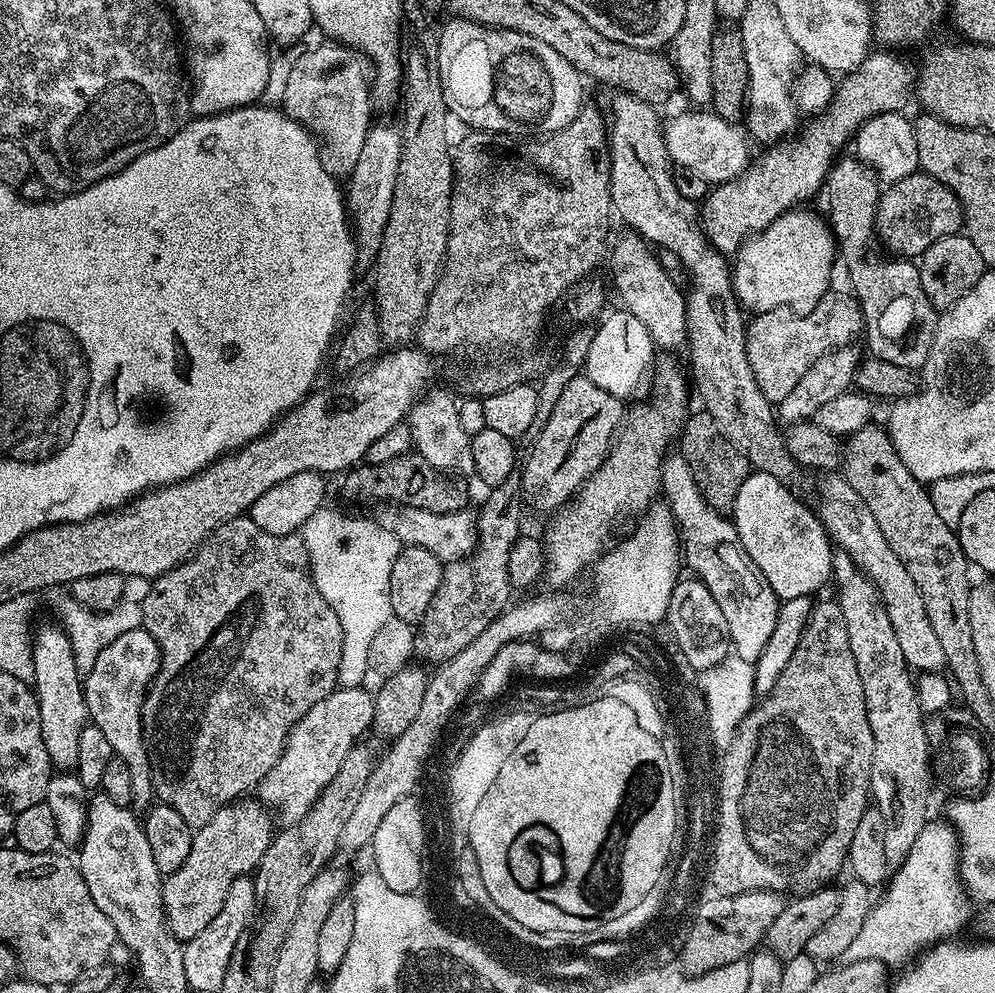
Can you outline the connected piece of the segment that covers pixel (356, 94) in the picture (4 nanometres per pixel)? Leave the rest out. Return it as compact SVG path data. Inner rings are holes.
M335 42L323 43L317 48L310 49L309 52L302 53L293 62L292 69L289 70L288 77L284 80L282 111L291 120L297 120L304 125L313 136L322 141L320 159L324 161L324 169L334 178L347 178L352 175L354 166L358 162L358 154L362 154L362 142L366 142L368 129L374 123L370 76L369 73L364 73L366 70L369 71L370 61L355 48L348 48L344 44Z

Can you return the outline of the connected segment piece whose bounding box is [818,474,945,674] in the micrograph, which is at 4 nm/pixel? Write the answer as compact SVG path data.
M840 474L825 475L823 480L824 501L818 507L818 517L835 545L850 554L852 561L874 582L886 606L886 614L890 614L890 626L894 626L898 646L902 646L902 658L909 669L917 673L940 672L945 667L942 646L930 627L930 618L926 618L926 606L922 602L922 594L918 594L918 586L914 586L914 578L906 574L906 566L902 566L902 562L898 562L898 554L890 550L890 542L886 542L882 530L878 530L878 522L874 514L870 514L870 506L862 502L854 486L850 486L850 482L846 482Z

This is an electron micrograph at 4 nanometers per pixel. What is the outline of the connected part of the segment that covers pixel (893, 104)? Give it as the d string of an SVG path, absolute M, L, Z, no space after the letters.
M869 51L863 62L835 85L835 92L823 113L813 115L809 124L791 138L773 144L753 159L741 176L715 185L698 208L698 223L708 243L718 252L734 254L749 236L775 222L782 213L795 209L803 200L819 193L828 179L828 169L841 155L844 143L875 116L905 111L914 96L917 73L914 64L895 56L895 51Z

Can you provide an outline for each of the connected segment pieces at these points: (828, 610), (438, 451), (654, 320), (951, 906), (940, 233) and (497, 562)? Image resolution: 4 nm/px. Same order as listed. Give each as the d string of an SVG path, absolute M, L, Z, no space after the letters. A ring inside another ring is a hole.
M835 599L819 600L812 605L812 613L802 630L798 648L786 665L786 670L778 678L778 682L770 694L759 701L757 708L751 708L756 700L753 690L753 676L744 676L746 690L734 690L734 654L723 657L719 663L706 669L701 669L697 675L697 682L701 694L705 699L706 728L689 726L685 720L660 720L660 724L674 724L672 736L676 744L702 744L705 734L713 738L729 740L732 731L740 731L740 740L732 744L732 756L728 756L728 764L724 764L724 820L720 820L720 860L716 860L716 884L720 888L728 888L728 895L739 892L779 892L781 894L803 894L816 892L818 889L831 885L832 880L845 867L850 838L854 838L854 830L858 830L858 822L862 822L862 814L870 807L870 770L874 758L874 734L870 734L870 718L866 714L866 698L862 694L862 678L858 678L858 666L854 666L854 654L850 654L850 634L846 634L846 618L842 618L842 610Z
M429 391L420 397L412 406L411 412L406 417L406 423L412 431L414 450L430 466L447 472L457 478L471 477L474 473L474 454L470 454L472 437L462 430L458 419L460 405L457 397L452 397L448 392Z
M628 235L622 237L616 245L613 243L610 248L612 280L616 283L616 292L620 295L621 302L624 303L621 304L623 311L629 312L634 318L638 318L638 322L642 322L642 326L646 326L657 349L683 349L688 338L685 293L672 281L673 273L661 266L657 253L648 241L643 236Z
M947 819L935 820L924 827L918 838L914 838L910 854L906 854L899 868L891 873L884 897L873 903L859 934L840 955L840 964L877 960L893 966L911 952L919 953L945 938L955 937L959 933L956 931L968 919L968 923L973 919L974 901L960 881L960 841L956 829L949 825Z
M923 170L889 183L881 191L876 207L876 235L879 243L889 253L901 258L920 257L926 249L934 246L934 242L938 242L938 238L957 235L963 223L964 211L956 195Z
M513 474L502 486L487 493L484 505L478 511L476 522L476 550L463 560L453 560L444 564L442 582L434 590L434 599L426 610L422 623L416 634L417 657L429 660L432 666L445 664L458 650L466 650L494 618L498 618L505 608L509 607L508 595L514 592L506 574L506 562L514 542L522 534L520 520L514 513L508 512L522 492L522 480Z

